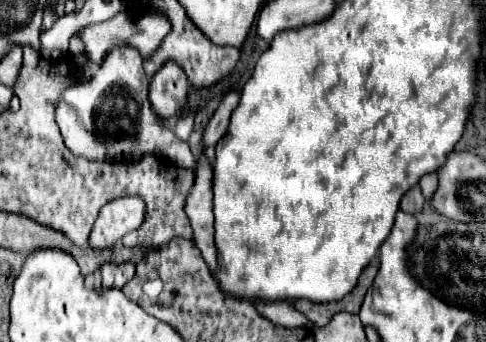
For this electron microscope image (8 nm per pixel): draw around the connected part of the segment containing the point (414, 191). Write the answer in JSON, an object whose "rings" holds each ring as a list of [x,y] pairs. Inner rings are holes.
{"rings":[[[415,184],[411,190],[407,190],[407,194],[401,198],[401,210],[403,212],[409,212],[409,214],[417,214],[421,212],[423,208],[423,194],[421,194],[421,188]]]}

